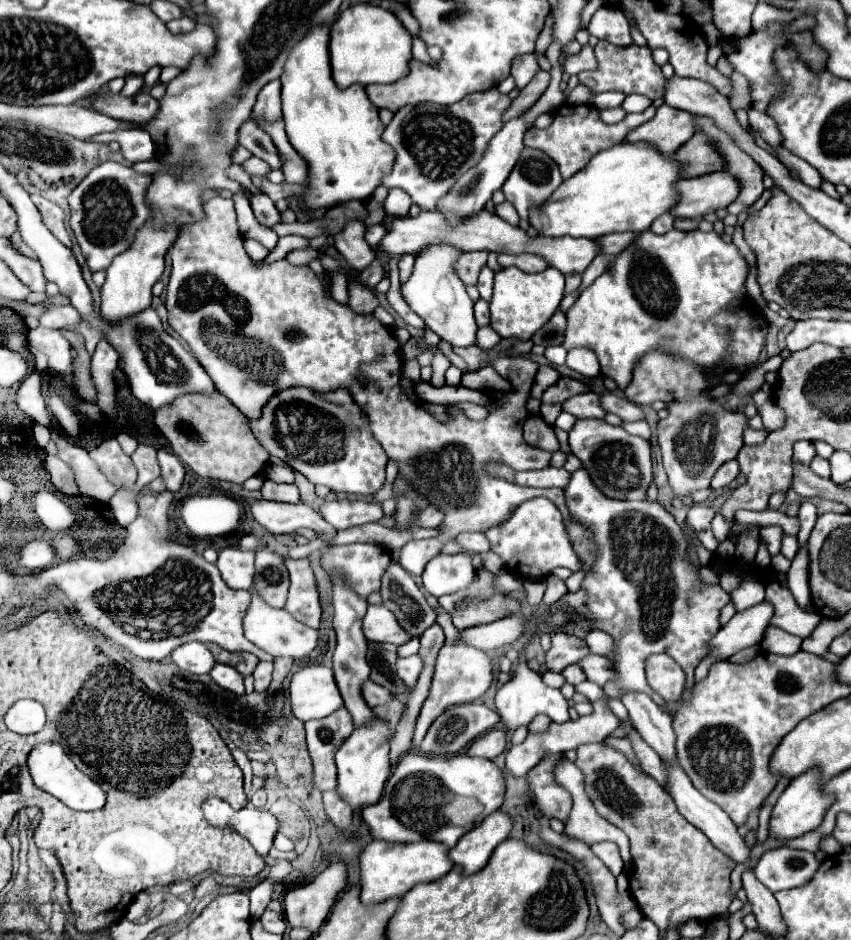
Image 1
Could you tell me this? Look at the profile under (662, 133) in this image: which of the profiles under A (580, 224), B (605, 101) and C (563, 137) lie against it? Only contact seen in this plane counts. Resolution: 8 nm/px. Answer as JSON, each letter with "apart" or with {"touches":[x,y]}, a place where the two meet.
{"A":{"touches":[648,145]},"B":"apart","C":{"touches":[639,125]}}

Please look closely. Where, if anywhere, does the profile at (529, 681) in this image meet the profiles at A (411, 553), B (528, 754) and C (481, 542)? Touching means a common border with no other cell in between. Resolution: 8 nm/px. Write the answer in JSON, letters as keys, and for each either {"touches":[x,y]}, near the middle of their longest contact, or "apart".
{"A":"apart","B":{"touches":[560,723]},"C":"apart"}

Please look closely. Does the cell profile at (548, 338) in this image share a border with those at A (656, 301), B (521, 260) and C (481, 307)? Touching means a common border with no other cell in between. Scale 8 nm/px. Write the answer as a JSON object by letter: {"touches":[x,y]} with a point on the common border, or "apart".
{"A":{"touches":[566,328]},"B":"apart","C":"apart"}

